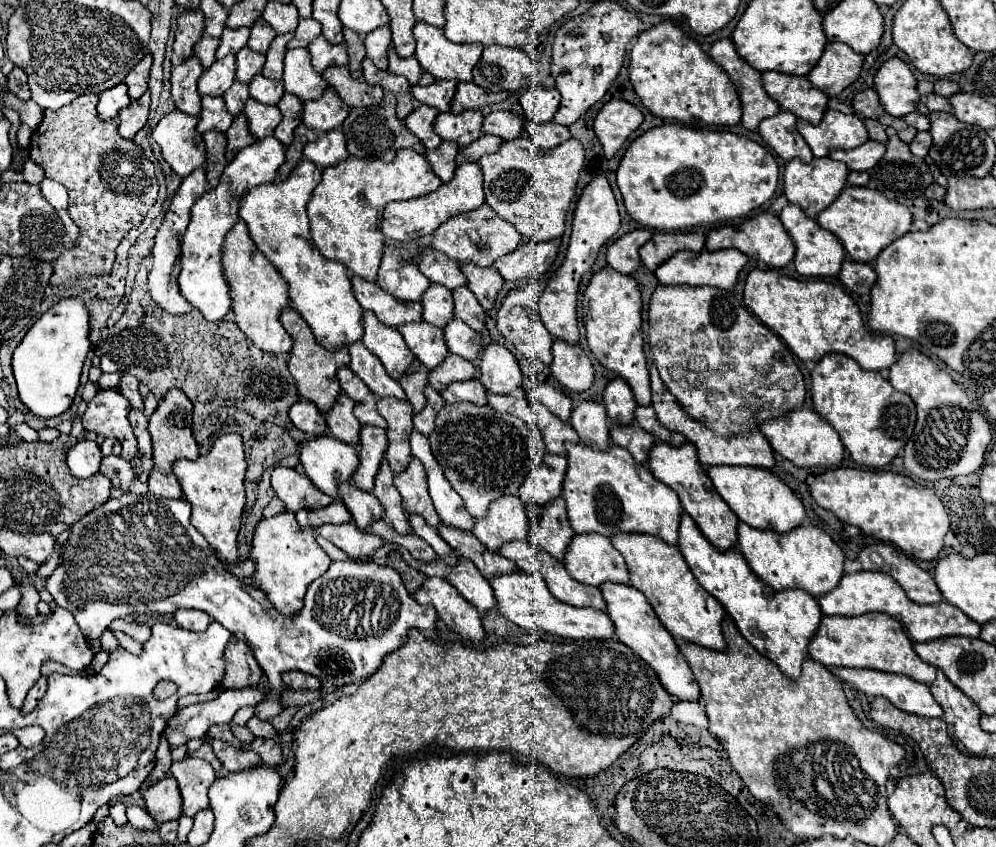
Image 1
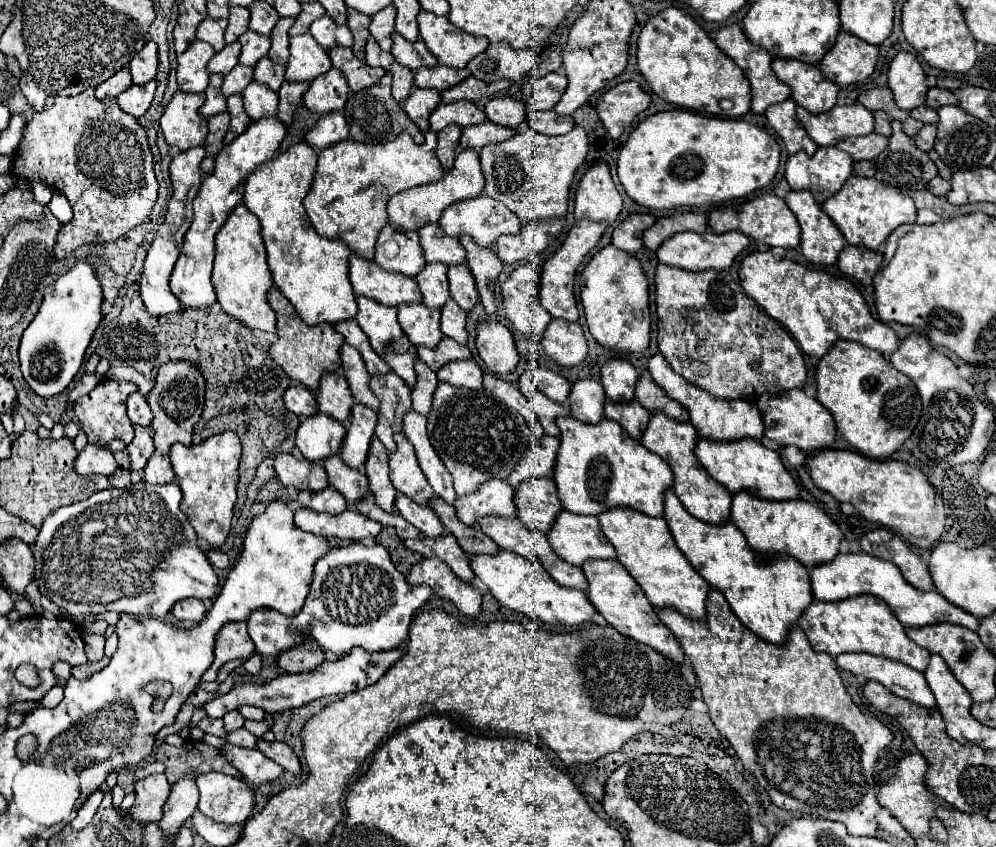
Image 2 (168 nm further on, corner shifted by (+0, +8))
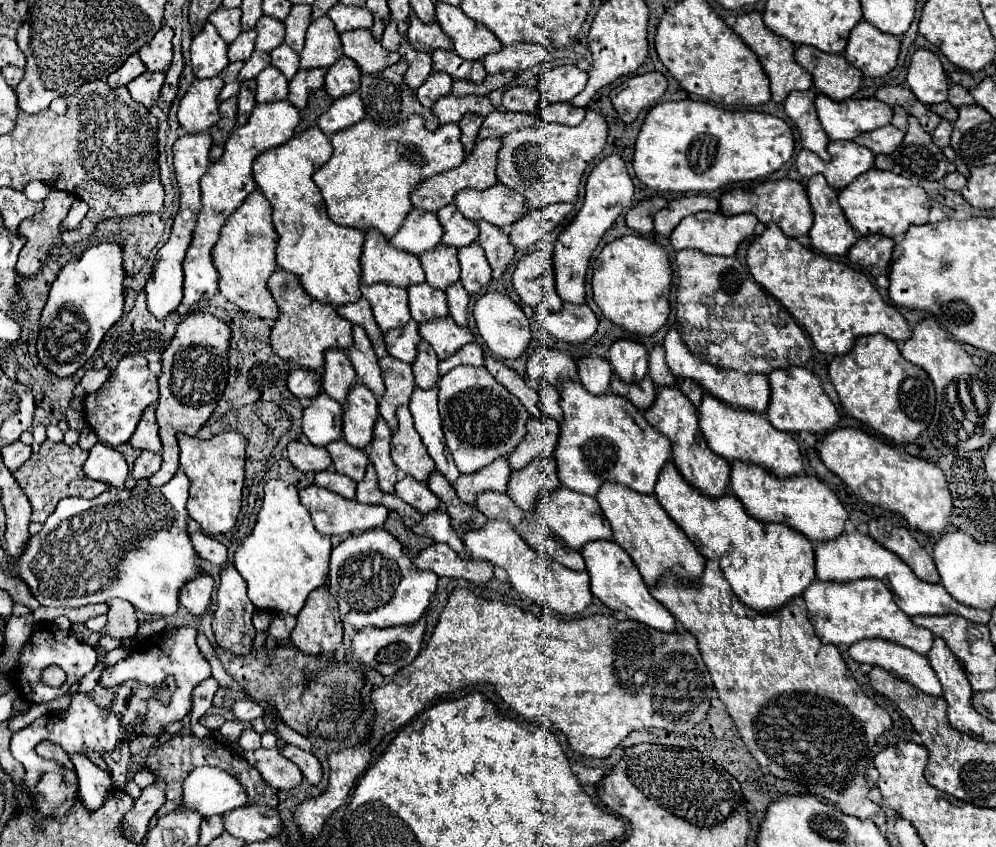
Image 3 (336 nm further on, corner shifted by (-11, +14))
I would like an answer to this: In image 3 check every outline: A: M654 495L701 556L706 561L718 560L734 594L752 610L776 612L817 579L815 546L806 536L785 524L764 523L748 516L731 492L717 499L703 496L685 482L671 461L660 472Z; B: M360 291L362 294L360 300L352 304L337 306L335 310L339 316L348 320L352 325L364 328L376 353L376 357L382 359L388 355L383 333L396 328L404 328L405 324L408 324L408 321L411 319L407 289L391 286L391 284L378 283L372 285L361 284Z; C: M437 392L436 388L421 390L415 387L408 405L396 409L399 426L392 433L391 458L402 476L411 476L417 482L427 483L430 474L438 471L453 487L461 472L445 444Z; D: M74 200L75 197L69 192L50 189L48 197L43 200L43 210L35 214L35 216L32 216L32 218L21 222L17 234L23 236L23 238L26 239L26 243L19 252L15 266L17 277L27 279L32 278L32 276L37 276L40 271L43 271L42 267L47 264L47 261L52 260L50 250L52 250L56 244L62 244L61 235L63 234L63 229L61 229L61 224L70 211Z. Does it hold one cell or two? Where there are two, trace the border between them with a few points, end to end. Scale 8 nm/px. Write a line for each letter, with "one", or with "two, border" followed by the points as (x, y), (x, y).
A: one
B: two, border (362, 297), (369, 304), (375, 322), (382, 333)
C: two, border (407, 406), (413, 420), (414, 429), (433, 461), (436, 470)
D: one

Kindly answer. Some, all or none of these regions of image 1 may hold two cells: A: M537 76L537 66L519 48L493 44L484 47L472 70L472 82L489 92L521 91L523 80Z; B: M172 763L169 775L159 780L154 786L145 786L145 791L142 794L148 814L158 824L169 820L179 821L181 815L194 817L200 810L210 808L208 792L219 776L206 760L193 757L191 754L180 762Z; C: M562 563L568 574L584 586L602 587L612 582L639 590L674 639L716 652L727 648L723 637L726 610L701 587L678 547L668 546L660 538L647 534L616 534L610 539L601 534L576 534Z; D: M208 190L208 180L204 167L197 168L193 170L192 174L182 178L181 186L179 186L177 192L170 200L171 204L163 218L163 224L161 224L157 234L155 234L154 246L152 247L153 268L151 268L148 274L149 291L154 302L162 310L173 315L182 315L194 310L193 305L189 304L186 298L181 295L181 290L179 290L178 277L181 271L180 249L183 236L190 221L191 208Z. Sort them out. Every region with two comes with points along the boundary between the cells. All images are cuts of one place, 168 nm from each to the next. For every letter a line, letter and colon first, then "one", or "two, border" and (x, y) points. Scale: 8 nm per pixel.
A: one
B: two, border (169, 774), (177, 782), (182, 799), (182, 814)
C: two, border (610, 538), (610, 542), (624, 559), (630, 584)
D: one

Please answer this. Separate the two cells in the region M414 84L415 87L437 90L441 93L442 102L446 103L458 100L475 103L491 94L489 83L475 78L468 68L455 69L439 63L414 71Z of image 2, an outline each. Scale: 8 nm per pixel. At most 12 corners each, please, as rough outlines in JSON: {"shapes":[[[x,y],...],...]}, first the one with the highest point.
{"shapes":[[[438,63],[414,71],[415,87],[442,93],[464,82],[468,68]],[[470,75],[441,93],[442,102],[476,102],[490,96],[489,83]]]}

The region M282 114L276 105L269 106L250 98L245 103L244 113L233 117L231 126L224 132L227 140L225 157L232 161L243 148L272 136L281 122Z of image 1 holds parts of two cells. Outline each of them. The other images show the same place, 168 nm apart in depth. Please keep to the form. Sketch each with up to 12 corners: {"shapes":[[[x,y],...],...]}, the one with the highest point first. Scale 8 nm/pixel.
{"shapes":[[[245,103],[247,129],[256,140],[272,136],[282,119],[276,105]],[[245,113],[233,117],[224,134],[229,163],[240,150],[256,142]]]}

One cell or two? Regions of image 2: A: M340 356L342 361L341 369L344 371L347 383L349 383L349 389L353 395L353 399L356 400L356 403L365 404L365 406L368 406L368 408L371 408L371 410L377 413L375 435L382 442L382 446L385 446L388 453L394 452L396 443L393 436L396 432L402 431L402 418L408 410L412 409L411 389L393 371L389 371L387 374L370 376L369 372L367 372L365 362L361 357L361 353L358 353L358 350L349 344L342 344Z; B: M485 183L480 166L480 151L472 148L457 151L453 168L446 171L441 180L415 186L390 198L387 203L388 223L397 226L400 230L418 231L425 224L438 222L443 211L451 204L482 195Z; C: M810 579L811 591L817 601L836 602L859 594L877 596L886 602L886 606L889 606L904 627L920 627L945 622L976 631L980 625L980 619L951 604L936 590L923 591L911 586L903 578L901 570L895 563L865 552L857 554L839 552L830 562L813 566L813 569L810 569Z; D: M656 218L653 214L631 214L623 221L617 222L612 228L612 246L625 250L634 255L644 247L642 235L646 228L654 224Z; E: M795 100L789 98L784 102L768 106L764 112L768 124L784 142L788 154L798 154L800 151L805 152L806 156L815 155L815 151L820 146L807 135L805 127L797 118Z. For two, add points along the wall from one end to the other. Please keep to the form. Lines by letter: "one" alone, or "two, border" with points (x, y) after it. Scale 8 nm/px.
A: two, border (370, 376), (370, 390), (379, 403), (378, 410), (375, 412)
B: one
C: one
D: one
E: one

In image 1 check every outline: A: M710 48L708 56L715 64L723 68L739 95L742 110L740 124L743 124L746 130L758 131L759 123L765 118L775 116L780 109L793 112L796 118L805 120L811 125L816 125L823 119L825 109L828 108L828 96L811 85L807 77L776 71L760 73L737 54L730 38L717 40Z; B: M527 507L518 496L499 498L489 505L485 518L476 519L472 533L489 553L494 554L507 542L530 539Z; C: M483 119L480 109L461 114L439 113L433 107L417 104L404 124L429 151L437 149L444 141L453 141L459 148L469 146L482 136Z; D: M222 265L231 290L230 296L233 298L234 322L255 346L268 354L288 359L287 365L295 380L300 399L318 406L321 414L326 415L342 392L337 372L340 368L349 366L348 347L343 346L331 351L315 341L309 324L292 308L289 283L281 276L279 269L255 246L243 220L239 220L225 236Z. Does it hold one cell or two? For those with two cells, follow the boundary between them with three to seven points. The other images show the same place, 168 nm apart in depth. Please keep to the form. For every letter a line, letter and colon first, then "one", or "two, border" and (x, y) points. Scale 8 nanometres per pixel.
A: two, border (761, 73), (760, 84), (762, 88), (780, 108)
B: one
C: two, border (439, 113), (434, 118), (432, 127), (444, 140)
D: two, border (290, 305), (279, 315), (280, 324), (288, 333), (293, 343), (287, 357)

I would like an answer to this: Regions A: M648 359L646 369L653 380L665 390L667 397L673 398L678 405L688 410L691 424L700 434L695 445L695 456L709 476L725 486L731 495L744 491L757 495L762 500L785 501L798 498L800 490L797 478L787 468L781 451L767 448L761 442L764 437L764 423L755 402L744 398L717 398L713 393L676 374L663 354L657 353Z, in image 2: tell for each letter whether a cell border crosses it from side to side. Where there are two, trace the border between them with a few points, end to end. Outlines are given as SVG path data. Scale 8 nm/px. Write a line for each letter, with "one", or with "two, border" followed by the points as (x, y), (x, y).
A: two, border (700, 437), (723, 441), (736, 440), (746, 436), (760, 439)

